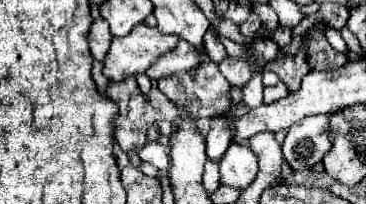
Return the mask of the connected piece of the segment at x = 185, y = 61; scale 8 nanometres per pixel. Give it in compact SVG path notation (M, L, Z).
M178 41L176 49L160 55L158 61L148 67L146 75L150 77L150 81L158 81L162 77L168 77L168 75L174 75L180 71L190 71L192 65L196 65L196 57L208 59L206 51L204 53L192 53L192 45L188 45L186 41Z

